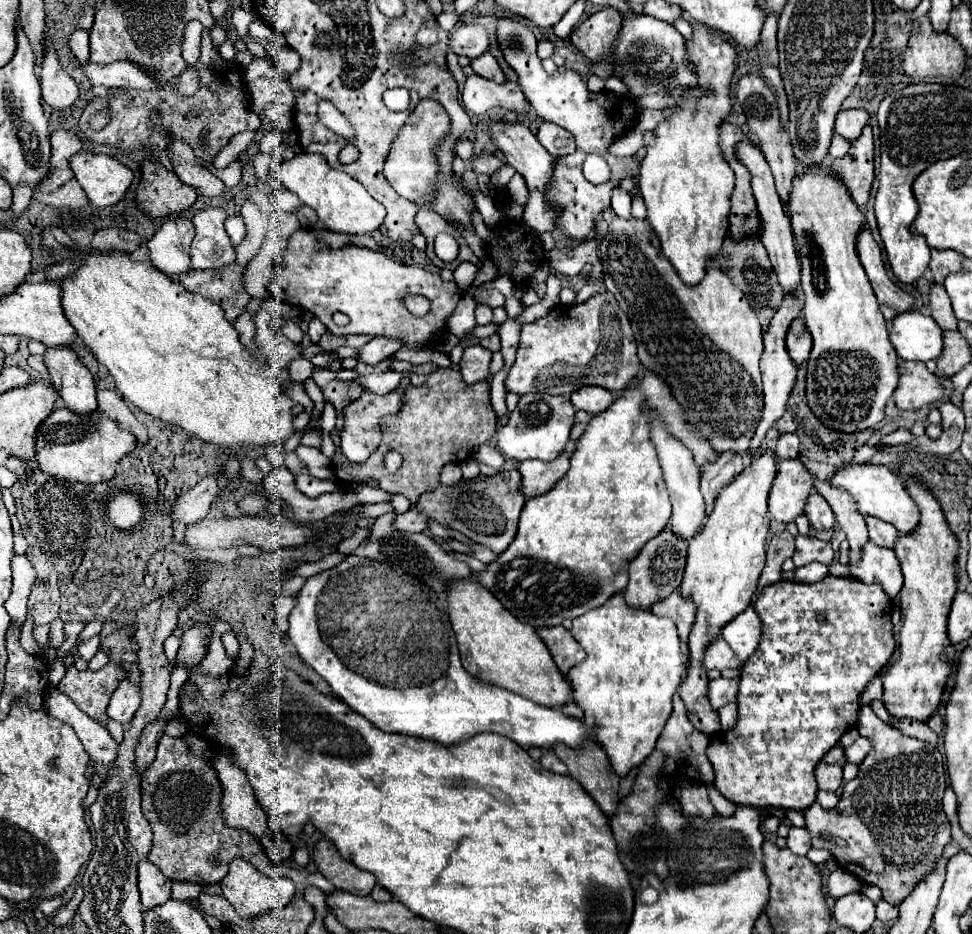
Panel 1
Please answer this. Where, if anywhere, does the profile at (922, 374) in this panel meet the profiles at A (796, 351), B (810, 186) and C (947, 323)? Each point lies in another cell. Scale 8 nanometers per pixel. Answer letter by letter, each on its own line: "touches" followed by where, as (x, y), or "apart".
A: apart
B: touches (897, 378)
C: apart

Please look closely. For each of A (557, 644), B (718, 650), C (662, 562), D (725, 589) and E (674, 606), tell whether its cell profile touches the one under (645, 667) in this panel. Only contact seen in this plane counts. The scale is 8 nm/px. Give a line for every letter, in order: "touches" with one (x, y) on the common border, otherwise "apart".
A: touches (581, 648)
B: apart
C: touches (632, 607)
D: touches (681, 679)
E: touches (670, 619)

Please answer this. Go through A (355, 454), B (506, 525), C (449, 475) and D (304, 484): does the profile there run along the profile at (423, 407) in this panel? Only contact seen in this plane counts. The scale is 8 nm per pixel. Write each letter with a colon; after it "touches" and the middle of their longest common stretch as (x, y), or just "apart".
A: touches (379, 427)
B: touches (426, 491)
C: touches (441, 469)
D: touches (337, 482)

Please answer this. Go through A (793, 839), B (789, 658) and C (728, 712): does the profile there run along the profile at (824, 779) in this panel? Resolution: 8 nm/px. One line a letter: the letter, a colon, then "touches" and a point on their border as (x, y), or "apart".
A: apart
B: touches (814, 775)
C: apart

